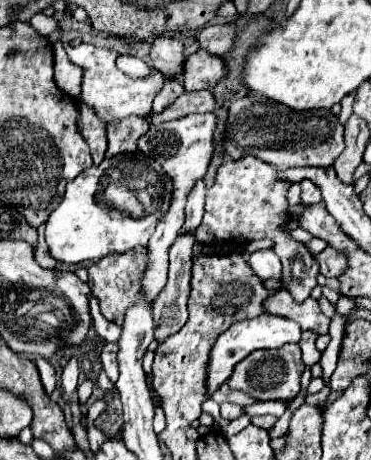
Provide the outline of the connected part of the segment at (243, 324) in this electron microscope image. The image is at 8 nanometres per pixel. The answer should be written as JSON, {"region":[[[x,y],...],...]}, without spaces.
{"region":[[[258,315],[254,319],[248,321],[238,321],[234,325],[230,325],[230,329],[226,333],[222,333],[218,337],[218,341],[214,343],[214,353],[210,355],[210,377],[208,377],[208,389],[210,393],[224,381],[228,381],[234,365],[238,361],[242,361],[244,357],[248,357],[252,351],[256,349],[280,349],[286,343],[298,343],[302,335],[302,329],[296,321],[290,321],[286,317],[278,317],[278,315]]]}

